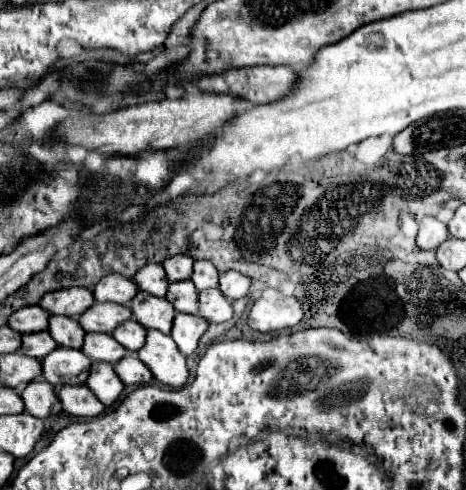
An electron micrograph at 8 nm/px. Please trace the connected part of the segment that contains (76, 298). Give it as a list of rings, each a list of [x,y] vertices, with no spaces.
[[[65,288],[65,290],[55,290],[47,292],[41,298],[41,306],[49,310],[51,314],[63,314],[63,316],[81,316],[91,304],[95,302],[93,292],[87,288]]]

